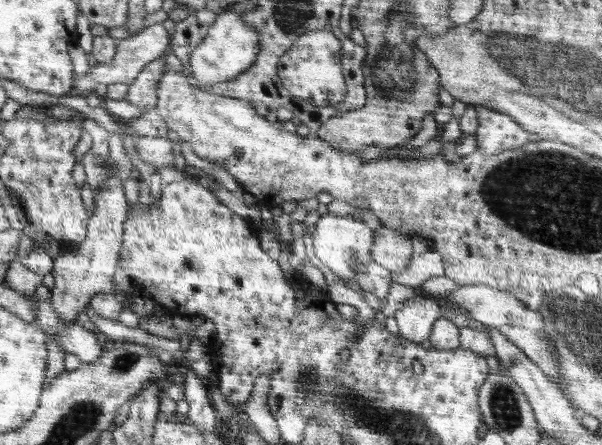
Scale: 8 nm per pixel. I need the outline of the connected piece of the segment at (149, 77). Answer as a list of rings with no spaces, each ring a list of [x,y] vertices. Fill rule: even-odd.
[[[167,56],[157,58],[157,61],[147,65],[141,75],[131,83],[127,101],[142,109],[143,113],[157,108],[160,102],[160,83],[167,66]]]

